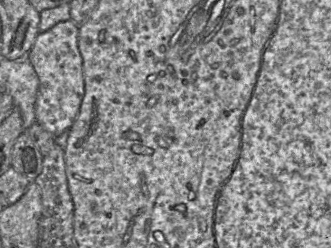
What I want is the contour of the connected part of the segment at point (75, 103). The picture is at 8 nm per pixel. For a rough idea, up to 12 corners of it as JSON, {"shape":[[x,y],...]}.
{"shape":[[79,26],[40,32],[27,58],[39,78],[36,123],[55,137],[85,94]]}

